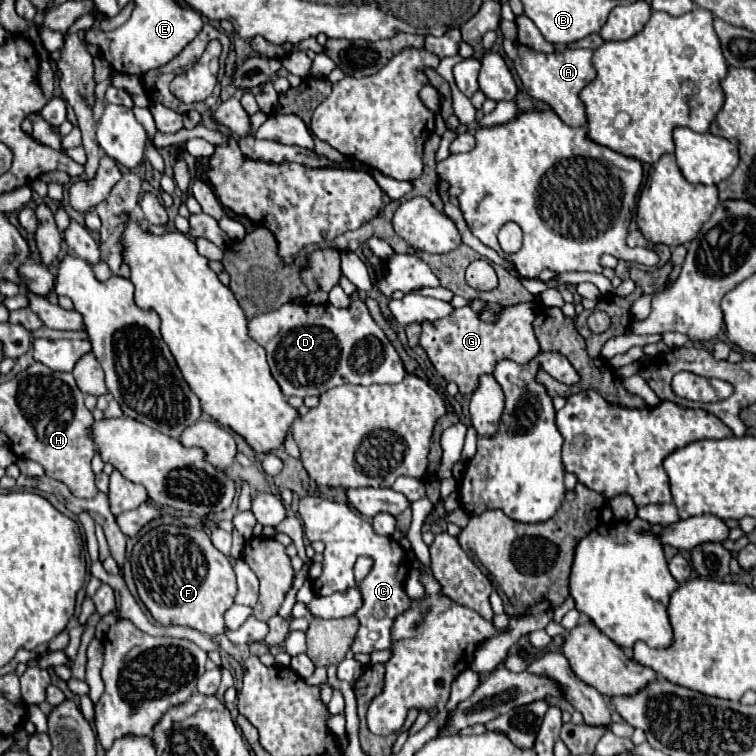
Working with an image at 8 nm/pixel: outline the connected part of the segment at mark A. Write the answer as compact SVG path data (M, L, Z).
M519 46L517 58L515 58L515 70L523 82L523 88L529 92L529 96L549 104L555 114L569 126L585 126L585 104L579 98L579 92L595 78L595 68L591 64L593 50L579 48L579 50L565 50L559 48L553 54L541 54L527 46Z

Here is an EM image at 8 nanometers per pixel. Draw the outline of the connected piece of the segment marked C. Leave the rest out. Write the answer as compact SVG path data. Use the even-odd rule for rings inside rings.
M305 496L299 502L299 516L303 520L305 536L311 542L325 542L323 574L313 580L313 592L319 596L329 596L347 588L359 588L362 594L363 605L356 612L359 629L351 650L371 654L375 650L391 648L391 626L395 618L411 606L411 600L405 594L405 580L409 576L407 552L391 536L379 536L365 518L361 518L343 502L323 500L319 496ZM359 556L371 556L375 564L365 580L357 584L353 576L353 564Z

